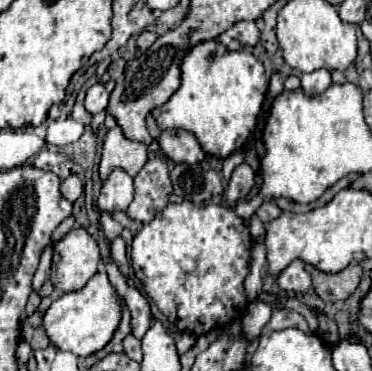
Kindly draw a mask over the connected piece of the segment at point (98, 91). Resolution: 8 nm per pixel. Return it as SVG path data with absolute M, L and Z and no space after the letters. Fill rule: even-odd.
M96 82L96 84L90 86L88 92L86 92L86 110L88 110L90 114L96 114L96 112L106 110L106 106L108 106L108 96L110 96L110 94L106 92L104 84Z

